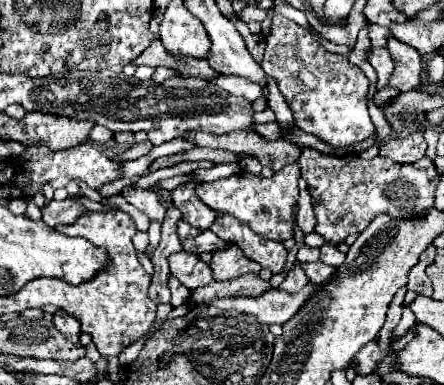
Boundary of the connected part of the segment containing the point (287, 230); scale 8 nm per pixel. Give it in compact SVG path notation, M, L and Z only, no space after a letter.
M292 162L286 164L284 170L276 172L272 178L264 178L260 174L256 176L250 172L238 172L216 182L202 182L196 186L196 194L208 208L234 216L264 238L284 242L294 236L294 208L298 202L298 182L300 166L298 162Z

